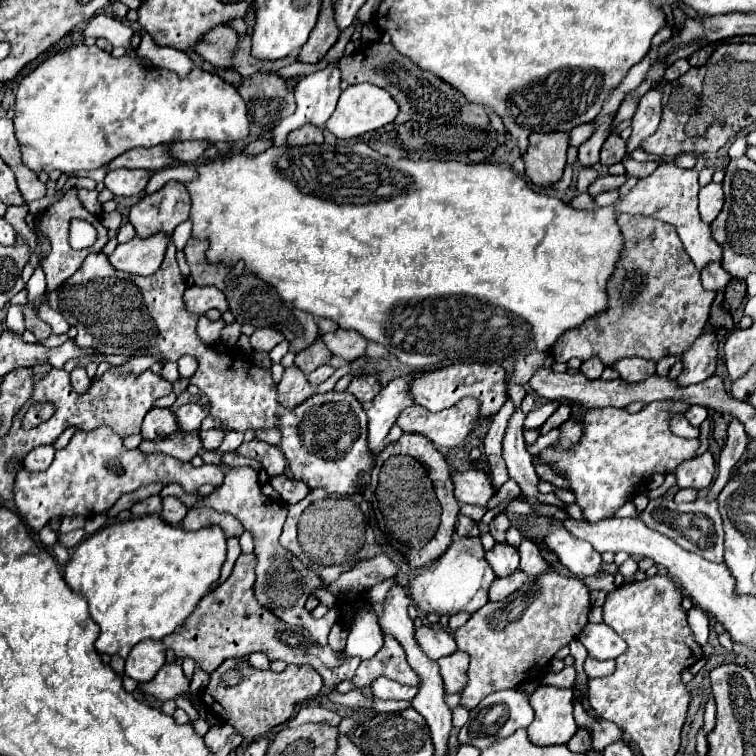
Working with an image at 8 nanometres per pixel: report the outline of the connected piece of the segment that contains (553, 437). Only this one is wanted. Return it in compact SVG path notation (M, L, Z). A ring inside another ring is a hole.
M554 428L545 435L540 435L537 441L530 446L526 446L531 455L536 456L540 451L554 444L560 438L560 429Z

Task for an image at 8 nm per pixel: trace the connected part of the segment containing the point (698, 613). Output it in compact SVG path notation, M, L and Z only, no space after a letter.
M694 606L688 610L688 624L690 624L690 630L692 630L696 642L704 648L708 644L708 624L710 624L708 616L700 608Z

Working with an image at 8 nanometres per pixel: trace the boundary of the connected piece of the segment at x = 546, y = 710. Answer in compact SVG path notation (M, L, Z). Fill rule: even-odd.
M540 686L530 694L534 720L528 726L528 738L538 746L566 744L578 724L572 718L572 690Z

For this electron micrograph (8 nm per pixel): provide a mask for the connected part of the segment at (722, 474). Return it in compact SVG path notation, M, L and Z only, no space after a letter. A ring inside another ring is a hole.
M730 420L728 424L728 438L726 438L726 446L720 452L720 460L718 460L718 478L714 480L710 494L708 496L718 496L722 492L722 488L726 486L726 482L730 480L730 472L732 468L740 462L744 450L746 450L746 442L748 436L744 432L744 426L738 420Z

